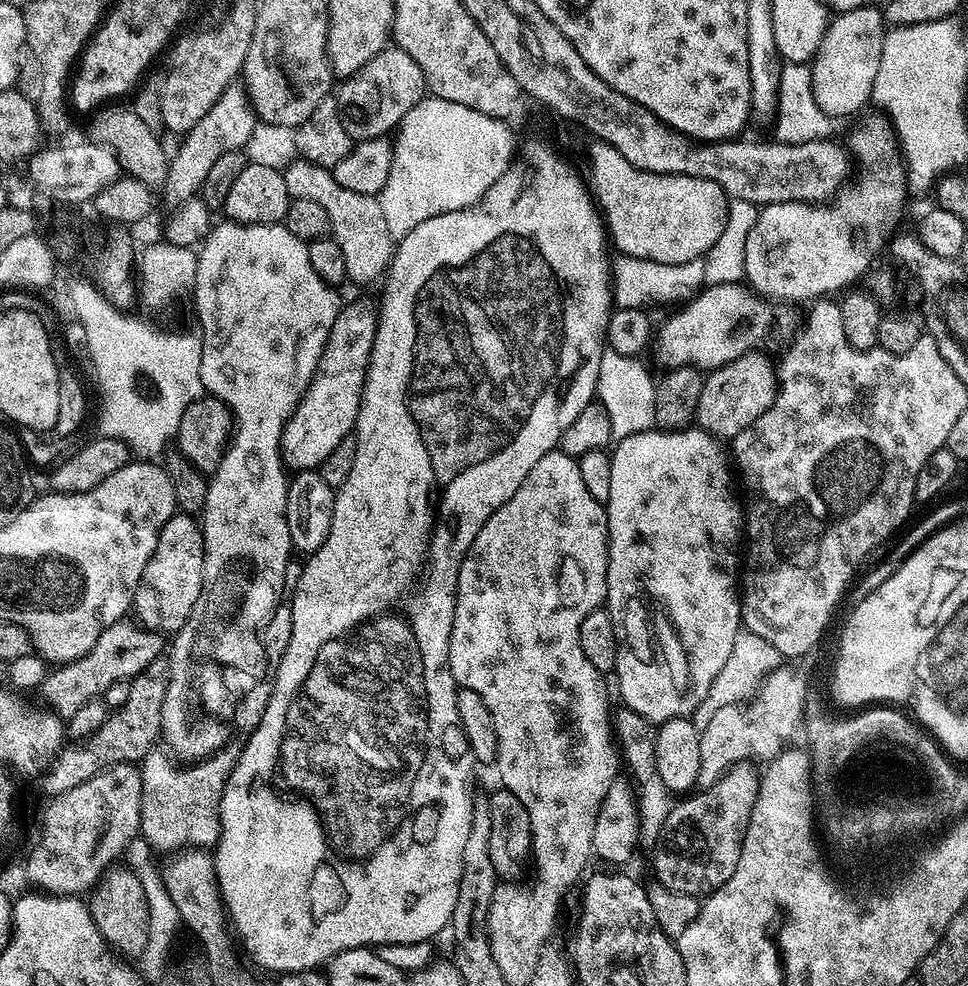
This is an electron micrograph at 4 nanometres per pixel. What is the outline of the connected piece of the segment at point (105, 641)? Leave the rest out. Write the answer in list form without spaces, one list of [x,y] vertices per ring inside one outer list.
[[[131,619],[115,620],[109,628],[102,630],[98,642],[94,642],[94,646],[82,654],[82,658],[53,667],[47,673],[44,683],[39,686],[38,692],[44,695],[44,700],[48,703],[45,705],[57,716],[72,716],[82,706],[86,706],[86,702],[103,697],[107,688],[114,686],[114,682],[131,681],[132,677],[146,670],[146,666],[161,659],[166,644],[160,640],[163,639],[157,633],[137,626]]]

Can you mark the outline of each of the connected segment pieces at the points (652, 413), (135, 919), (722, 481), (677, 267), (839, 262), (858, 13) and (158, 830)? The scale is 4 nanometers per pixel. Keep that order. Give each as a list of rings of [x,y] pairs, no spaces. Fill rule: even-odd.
[[[605,347],[596,379],[595,399],[606,410],[610,418],[610,430],[618,441],[627,436],[636,436],[639,432],[647,433],[656,422],[656,386],[643,359],[623,356],[610,347]],[[648,428],[648,429],[647,429]]]
[[[127,866],[109,868],[91,889],[91,896],[92,900],[87,901],[88,911],[91,912],[109,948],[121,958],[132,958],[128,956],[140,958],[147,946],[149,911],[142,883],[139,882],[133,870]]]
[[[685,426],[679,430],[656,430],[651,436],[652,445],[640,460],[640,476],[630,477],[628,488],[613,487],[612,498],[606,504],[608,513],[606,610],[613,620],[613,630],[617,638],[614,677],[616,676],[616,684],[620,687],[620,696],[624,699],[621,700],[623,707],[634,710],[634,714],[642,714],[642,718],[649,720],[653,726],[659,726],[675,716],[691,717],[695,713],[697,706],[708,697],[714,678],[718,678],[722,666],[726,666],[726,658],[730,658],[730,650],[734,650],[734,638],[742,630],[738,576],[737,573],[736,576],[732,573],[742,564],[742,504],[738,496],[736,501],[736,496],[732,493],[734,476],[730,471],[730,460],[726,455],[725,445],[717,437],[695,426]]]
[[[620,254],[615,257],[611,270],[612,298],[616,308],[652,310],[655,304],[680,306],[691,300],[701,288],[705,287],[703,259],[663,264],[662,262],[650,262],[646,258],[634,258]]]
[[[875,115],[862,121],[848,140],[860,163],[860,177],[849,186],[848,192],[837,194],[832,208],[816,208],[815,203],[803,204],[791,200],[781,204],[765,204],[757,211],[744,251],[744,280],[757,296],[769,302],[812,302],[829,294],[843,293],[849,286],[855,285],[852,283],[871,266],[872,251],[879,246],[884,235],[889,235],[888,227],[892,224],[892,216],[898,215],[904,208],[904,188],[906,189],[906,170],[902,165],[895,133],[883,115]]]
[[[875,6],[855,8],[829,19],[828,29],[824,31],[818,50],[810,61],[814,102],[818,102],[828,116],[852,116],[869,107],[885,31],[883,11]]]
[[[219,748],[213,756],[195,762],[177,762],[167,751],[153,750],[139,761],[142,778],[140,836],[151,851],[171,854],[186,848],[211,849],[220,839],[220,799],[240,757],[240,748]]]

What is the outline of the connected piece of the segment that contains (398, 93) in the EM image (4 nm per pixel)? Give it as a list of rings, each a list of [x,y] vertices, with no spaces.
[[[395,46],[383,48],[381,52],[374,54],[374,58],[366,62],[366,66],[359,68],[353,76],[347,77],[341,84],[344,85],[340,88],[340,96],[338,95],[339,103],[345,109],[348,107],[361,112],[380,134],[391,133],[405,114],[426,95],[424,75],[418,62],[414,62],[410,54]]]

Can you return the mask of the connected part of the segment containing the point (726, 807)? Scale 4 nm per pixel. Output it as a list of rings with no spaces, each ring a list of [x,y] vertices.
[[[751,763],[736,764],[727,768],[718,780],[708,788],[701,788],[685,795],[684,800],[673,803],[669,816],[660,826],[656,844],[656,857],[652,864],[656,867],[655,878],[662,887],[676,891],[678,894],[692,895],[697,898],[707,898],[717,892],[734,874],[740,857],[740,847],[750,822],[750,814],[754,810],[754,802],[760,789],[759,771],[755,772]]]

